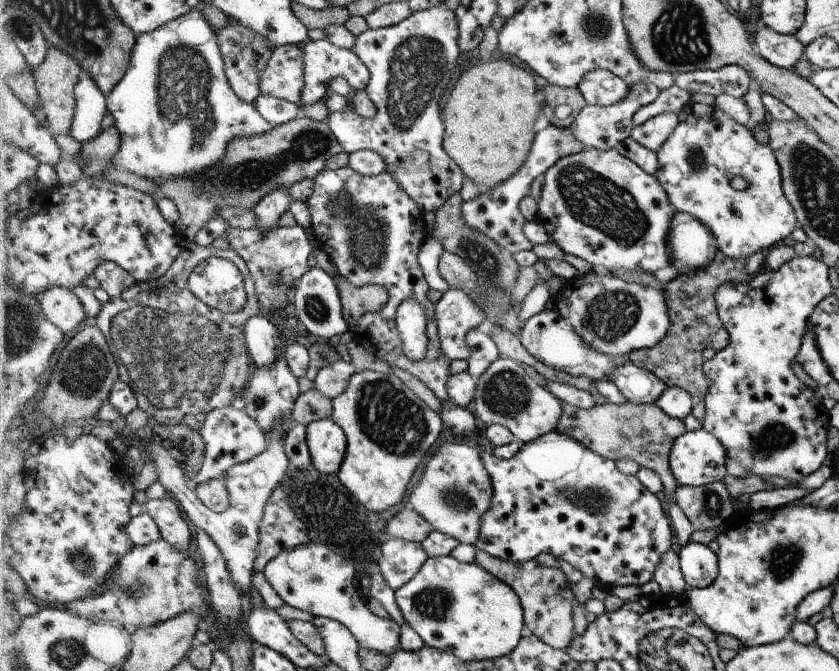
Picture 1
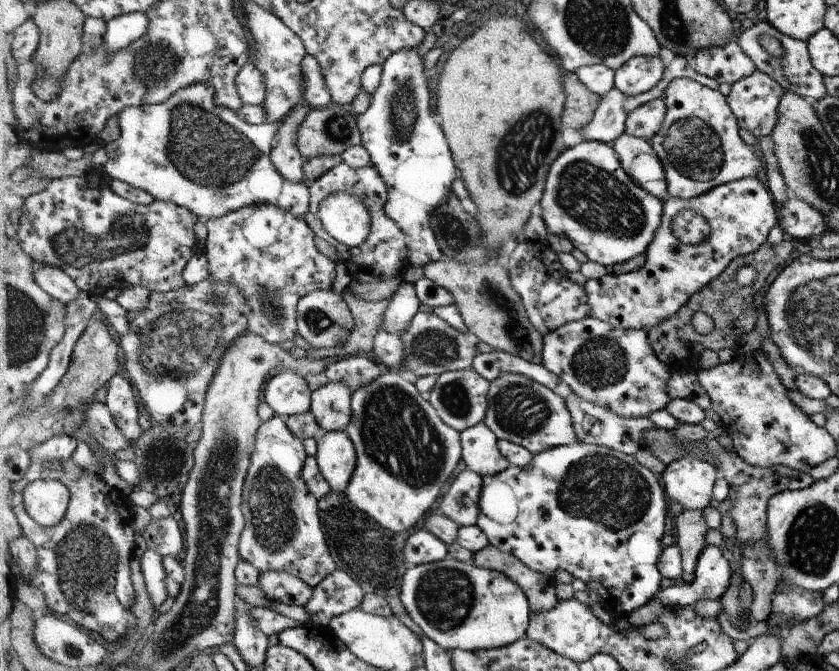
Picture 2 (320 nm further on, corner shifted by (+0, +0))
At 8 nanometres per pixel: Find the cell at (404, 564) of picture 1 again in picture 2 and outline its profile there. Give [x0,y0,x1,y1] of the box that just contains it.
[403,529,449,566]

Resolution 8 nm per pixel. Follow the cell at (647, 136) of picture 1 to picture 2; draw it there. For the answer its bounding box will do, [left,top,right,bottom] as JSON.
[626,99,665,141]

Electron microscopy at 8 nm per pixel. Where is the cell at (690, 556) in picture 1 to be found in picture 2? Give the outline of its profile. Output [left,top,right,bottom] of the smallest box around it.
[656,545,730,607]

